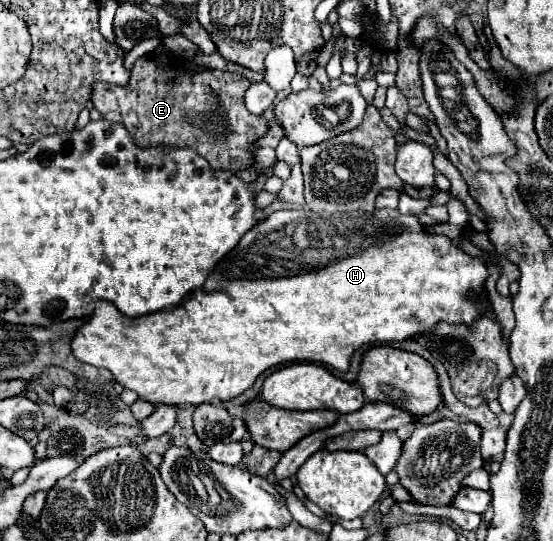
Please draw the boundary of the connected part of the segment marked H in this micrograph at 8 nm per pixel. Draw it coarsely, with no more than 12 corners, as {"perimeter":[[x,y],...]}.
{"perimeter":[[281,210],[177,308],[71,338],[151,404],[473,324],[415,216]]}

